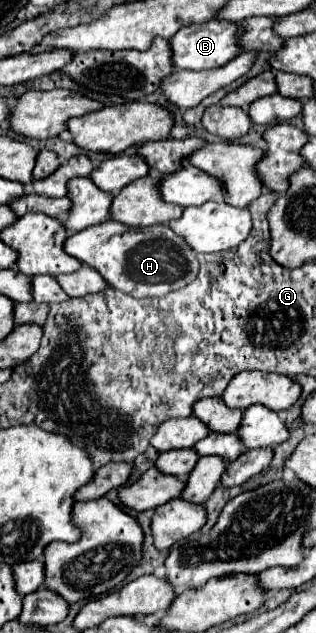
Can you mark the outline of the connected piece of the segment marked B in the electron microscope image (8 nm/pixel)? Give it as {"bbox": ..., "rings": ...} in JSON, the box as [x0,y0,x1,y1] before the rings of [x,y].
{"bbox":[171,19,243,71],"rings":[[[209,19],[199,25],[187,25],[179,29],[179,33],[175,33],[175,37],[171,39],[173,63],[179,69],[193,69],[193,71],[221,67],[241,53],[241,37],[243,37],[243,25],[233,21]]]}

